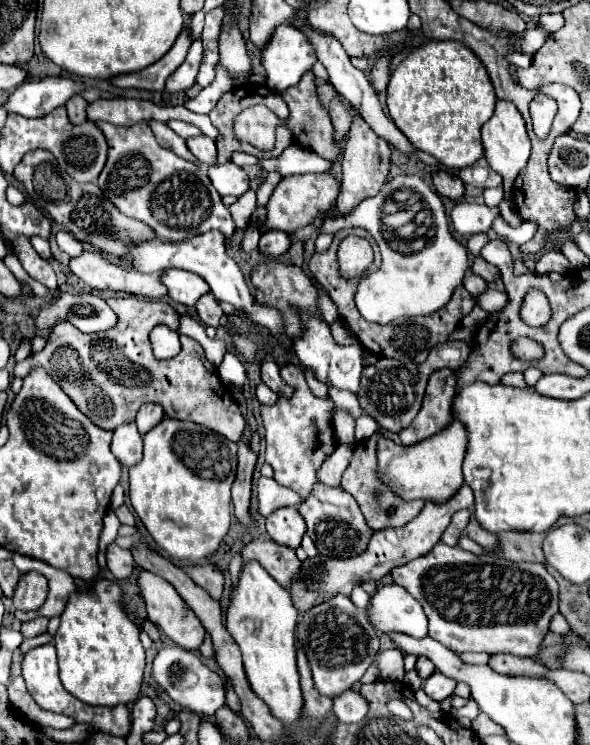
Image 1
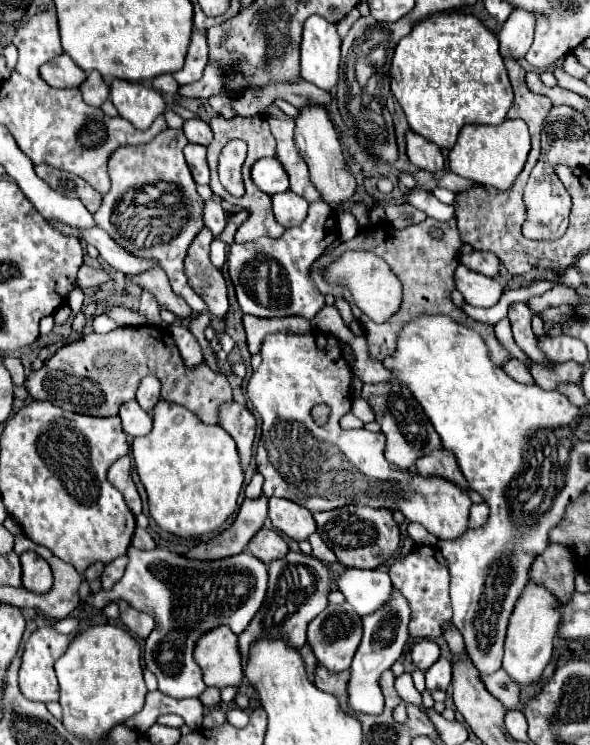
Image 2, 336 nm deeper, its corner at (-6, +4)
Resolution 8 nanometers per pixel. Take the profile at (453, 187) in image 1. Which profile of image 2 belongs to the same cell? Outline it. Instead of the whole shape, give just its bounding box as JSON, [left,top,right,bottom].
[390,13,514,173]

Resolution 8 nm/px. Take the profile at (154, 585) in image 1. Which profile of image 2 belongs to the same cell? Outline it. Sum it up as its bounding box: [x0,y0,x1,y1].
[194,625,244,687]

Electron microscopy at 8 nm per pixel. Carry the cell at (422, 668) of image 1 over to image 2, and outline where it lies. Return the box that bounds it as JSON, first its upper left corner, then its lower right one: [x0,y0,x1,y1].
[410,639,440,671]

